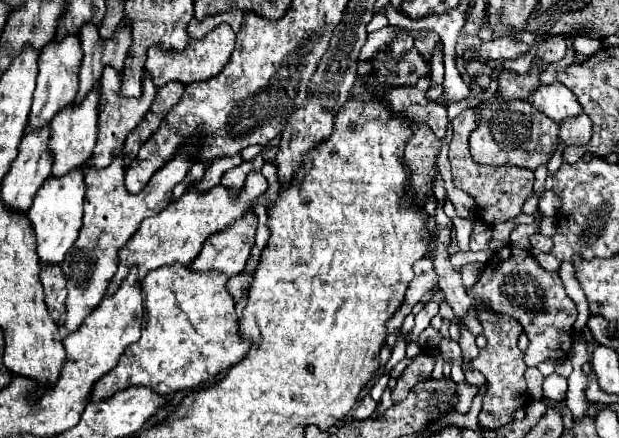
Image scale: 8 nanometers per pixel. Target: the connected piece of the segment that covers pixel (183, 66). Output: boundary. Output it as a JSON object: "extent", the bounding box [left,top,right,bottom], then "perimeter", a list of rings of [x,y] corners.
{"extent":[145,23,235,87],"perimeter":[[[221,23],[219,27],[215,27],[213,31],[209,31],[209,35],[205,35],[199,41],[189,43],[189,47],[185,47],[183,51],[173,51],[173,49],[165,49],[161,45],[153,45],[147,51],[147,61],[145,61],[145,69],[151,71],[153,83],[157,87],[163,87],[167,81],[181,81],[181,83],[193,83],[193,81],[205,81],[215,77],[229,61],[231,53],[233,53],[233,45],[235,45],[235,33],[231,29],[229,23]]]}

